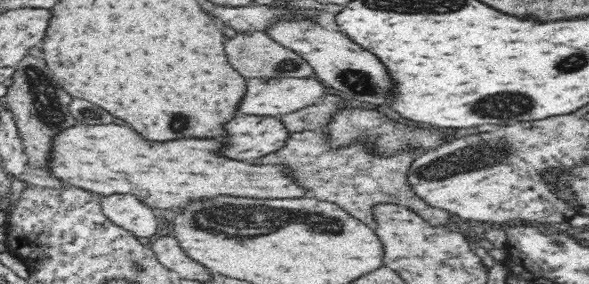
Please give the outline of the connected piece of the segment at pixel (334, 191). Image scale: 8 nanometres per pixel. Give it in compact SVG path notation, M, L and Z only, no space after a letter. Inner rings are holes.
M315 132L289 134L283 148L273 154L267 154L257 160L257 166L283 166L283 174L295 180L301 188L311 192L319 200L335 202L339 208L349 212L355 220L369 224L373 220L373 204L391 202L391 204L409 204L415 194L405 182L405 172L413 162L413 154L403 154L393 160L379 160L367 156L361 148L347 148L339 154L333 154L325 146L323 136Z

